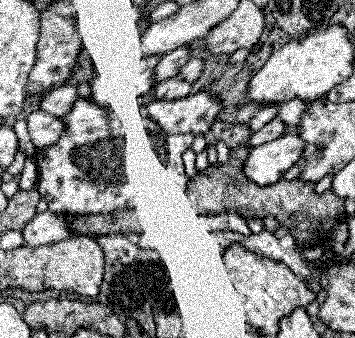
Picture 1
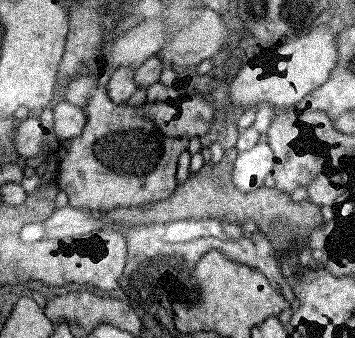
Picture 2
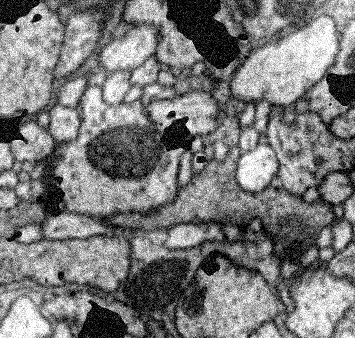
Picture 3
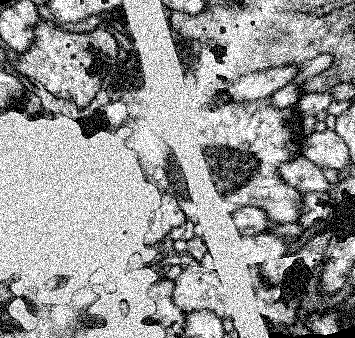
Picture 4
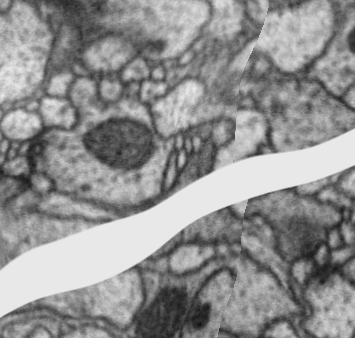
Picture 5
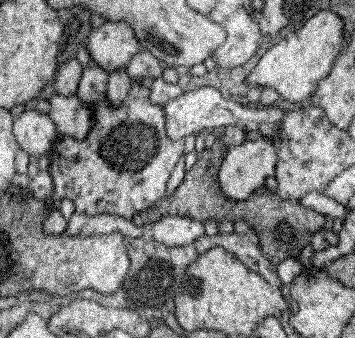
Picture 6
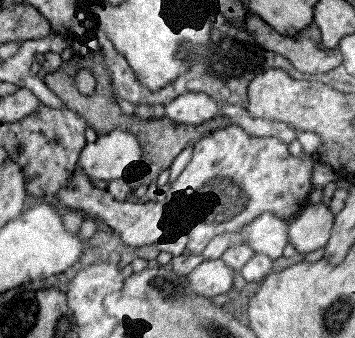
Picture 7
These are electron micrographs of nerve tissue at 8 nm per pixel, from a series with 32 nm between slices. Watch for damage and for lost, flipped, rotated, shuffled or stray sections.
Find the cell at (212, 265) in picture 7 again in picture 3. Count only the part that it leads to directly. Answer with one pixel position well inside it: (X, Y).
(131, 51)

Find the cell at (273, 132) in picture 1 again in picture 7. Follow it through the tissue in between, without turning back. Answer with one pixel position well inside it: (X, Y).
(118, 188)

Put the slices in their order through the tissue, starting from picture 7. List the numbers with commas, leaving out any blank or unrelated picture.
7, 6, 5, 4, 3, 2, 1

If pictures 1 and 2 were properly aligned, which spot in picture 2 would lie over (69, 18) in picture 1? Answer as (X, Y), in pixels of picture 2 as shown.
(96, 9)

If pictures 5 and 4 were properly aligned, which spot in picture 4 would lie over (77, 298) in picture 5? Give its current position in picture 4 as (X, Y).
(276, 36)

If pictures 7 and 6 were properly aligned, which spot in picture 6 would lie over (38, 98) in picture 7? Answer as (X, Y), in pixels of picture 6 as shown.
(329, 196)

